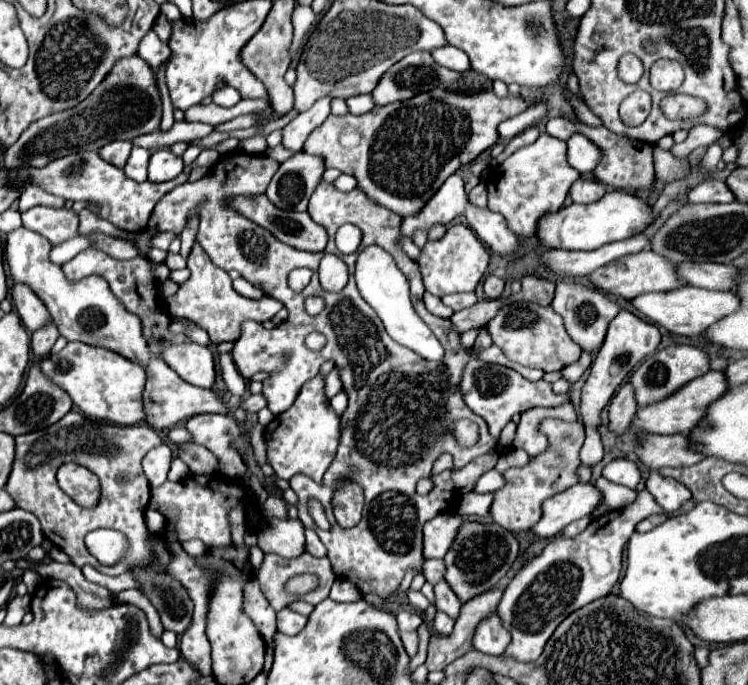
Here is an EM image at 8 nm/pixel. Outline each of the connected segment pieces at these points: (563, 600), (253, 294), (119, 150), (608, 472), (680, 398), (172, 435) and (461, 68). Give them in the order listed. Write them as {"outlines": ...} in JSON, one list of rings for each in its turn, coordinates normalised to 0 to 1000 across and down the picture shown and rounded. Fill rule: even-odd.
{"outlines":[[[[860,715],[846,736],[793,759],[771,785],[758,788],[747,780],[739,782],[731,800],[713,820],[699,826],[675,858],[675,867],[664,888],[675,920],[680,920],[683,926],[683,940],[678,943],[675,955],[697,966],[715,966],[742,917],[763,893],[785,885],[803,870],[811,870],[830,841],[836,794],[849,777],[849,768],[870,750],[889,750],[889,745],[884,745],[884,739],[873,733],[873,724]]],[[[317,406],[311,409],[311,420],[322,429],[322,432],[330,432],[330,435],[349,435],[352,432],[352,423],[349,420],[341,420],[336,412],[330,412],[328,406]]],[[[159,204],[159,207],[148,207],[148,210],[138,213],[138,216],[132,219],[132,225],[135,225],[135,231],[143,234],[146,239],[151,239],[151,242],[156,242],[156,245],[164,245],[167,236],[170,236],[170,231],[172,231],[172,225],[175,225],[175,216],[178,216],[175,207]]],[[[817,672],[806,683],[806,695],[817,704],[828,704],[836,709],[844,709],[841,704],[849,704],[849,709],[852,709],[857,701],[857,689],[849,680],[849,674],[844,674],[844,672]]],[[[945,543],[937,552],[929,552],[926,558],[916,561],[910,569],[905,569],[900,578],[862,593],[852,596],[849,613],[846,613],[846,628],[868,628],[870,634],[921,634],[924,625],[932,622],[934,610],[945,604],[945,593],[956,584],[961,584],[967,575],[972,575],[975,564],[969,564],[969,546],[964,543]]],[[[234,622],[234,625],[226,628],[223,639],[226,639],[229,645],[234,645],[234,648],[245,648],[245,645],[253,645],[253,642],[255,642],[255,634],[247,631],[245,622]]],[[[595,67],[595,70],[587,70],[587,73],[579,73],[576,76],[579,85],[590,93],[590,96],[598,96],[603,102],[611,102],[611,105],[624,105],[630,102],[630,91],[627,91],[627,82],[608,70],[608,67]]]]}

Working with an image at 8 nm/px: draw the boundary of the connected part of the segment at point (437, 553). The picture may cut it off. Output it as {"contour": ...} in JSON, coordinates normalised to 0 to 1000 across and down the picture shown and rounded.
{"contour":[[[608,747],[587,750],[566,768],[566,809],[571,815],[592,815],[616,771],[616,753]]]}

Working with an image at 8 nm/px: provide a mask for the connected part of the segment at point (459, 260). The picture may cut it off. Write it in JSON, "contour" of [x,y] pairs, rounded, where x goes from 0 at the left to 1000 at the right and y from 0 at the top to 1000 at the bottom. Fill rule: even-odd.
{"contour":[[[603,330],[592,350],[571,353],[571,359],[563,365],[563,377],[557,385],[563,391],[568,420],[590,435],[606,426],[632,426],[638,412],[651,397],[651,382],[654,371],[635,339],[627,330]]]}

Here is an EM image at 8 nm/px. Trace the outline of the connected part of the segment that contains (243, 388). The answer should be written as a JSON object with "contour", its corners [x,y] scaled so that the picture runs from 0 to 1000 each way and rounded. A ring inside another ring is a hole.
{"contour":[[[301,514],[293,520],[293,528],[295,528],[295,546],[298,546],[298,555],[306,566],[309,575],[317,575],[317,578],[328,578],[330,572],[330,558],[328,552],[320,546],[320,540],[314,537],[311,531],[311,523],[309,523],[309,514]]]}

